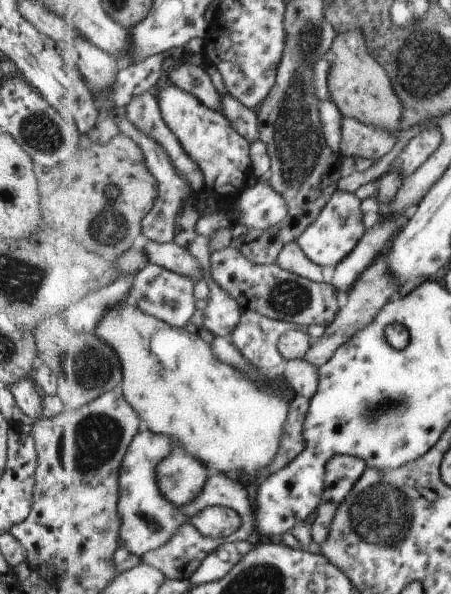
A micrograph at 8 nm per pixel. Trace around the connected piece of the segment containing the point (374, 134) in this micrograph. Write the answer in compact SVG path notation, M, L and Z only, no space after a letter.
M355 118L342 121L341 155L368 160L381 159L395 147L395 134L385 128L364 124Z

